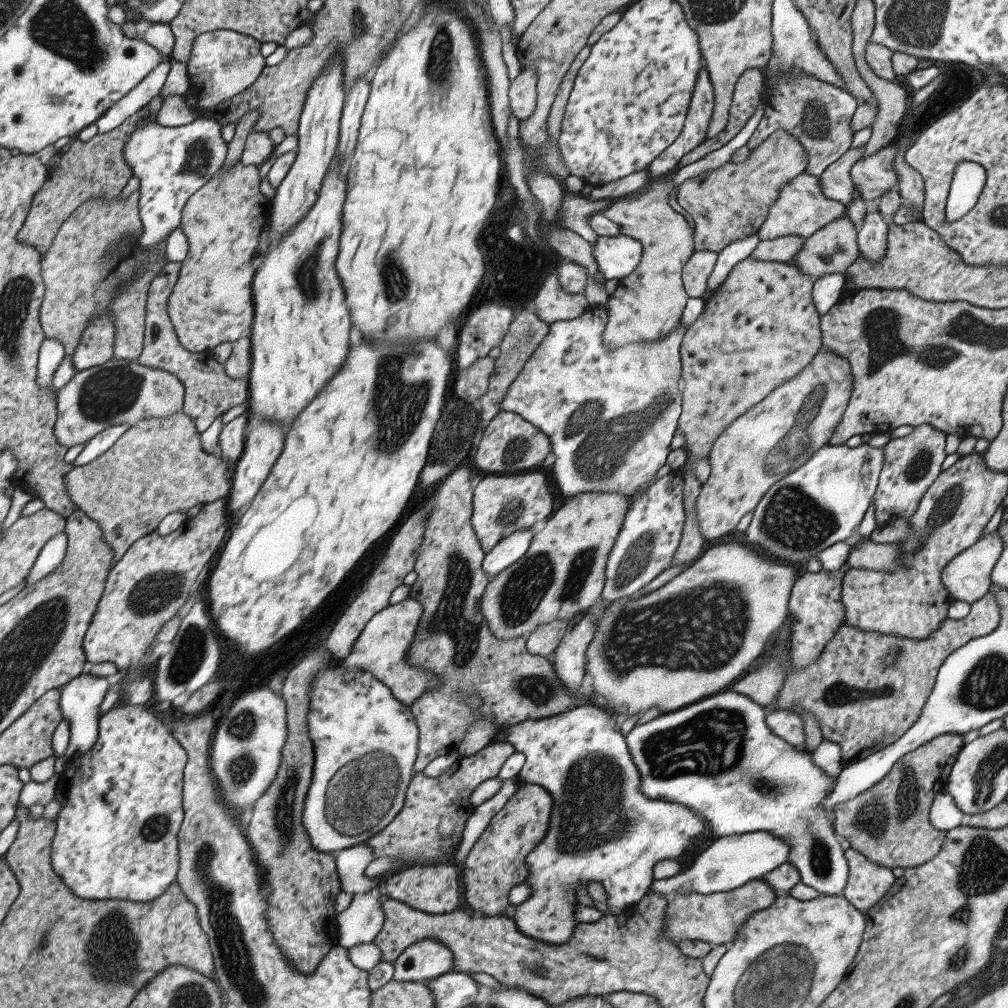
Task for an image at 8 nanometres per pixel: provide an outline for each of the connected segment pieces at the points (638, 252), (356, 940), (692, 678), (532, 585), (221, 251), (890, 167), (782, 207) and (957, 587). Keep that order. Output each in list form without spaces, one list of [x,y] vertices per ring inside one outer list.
[[[598,236],[593,247],[596,264],[606,281],[632,274],[642,260],[642,243],[631,236]]]
[[[380,886],[365,893],[354,894],[352,903],[342,914],[337,914],[338,945],[350,949],[358,944],[373,942],[384,924]]]
[[[720,544],[710,550],[704,550],[700,558],[693,561],[681,574],[668,581],[664,586],[642,596],[642,598],[630,599],[623,604],[620,609],[611,610],[612,604],[606,607],[604,616],[598,622],[594,640],[590,642],[586,650],[586,674],[592,678],[592,694],[588,697],[587,704],[594,704],[604,708],[612,714],[617,714],[616,709],[622,705],[626,706],[626,718],[638,714],[641,716],[649,708],[657,707],[660,712],[668,713],[691,705],[702,698],[710,697],[739,680],[743,674],[752,666],[752,662],[764,653],[772,634],[786,623],[788,618],[788,602],[790,600],[790,590],[796,582],[796,572],[792,566],[780,563],[777,560],[767,559],[754,552],[752,548],[742,544]]]
[[[588,491],[574,496],[554,511],[533,536],[525,556],[504,568],[497,576],[491,577],[490,584],[482,594],[480,611],[494,636],[501,639],[522,637],[554,620],[569,620],[594,605],[602,594],[608,556],[622,530],[629,506],[630,499],[622,493]]]
[[[238,162],[238,164],[234,164],[232,168],[224,168],[224,166],[222,166],[220,170],[212,176],[212,180],[210,180],[208,184],[204,184],[198,192],[194,192],[194,194],[188,198],[188,202],[186,202],[186,206],[184,206],[179,226],[180,229],[184,231],[184,235],[188,237],[188,256],[181,262],[180,274],[174,286],[174,290],[170,293],[169,301],[167,302],[167,310],[173,328],[177,333],[180,345],[190,352],[202,353],[203,351],[212,350],[215,346],[223,344],[224,342],[234,342],[251,336],[253,317],[255,316],[252,299],[252,281],[254,280],[256,271],[250,262],[252,262],[253,255],[255,255],[258,248],[260,248],[260,231],[262,231],[264,223],[268,220],[273,206],[272,200],[268,199],[260,192],[260,182],[261,176],[259,167],[254,164],[244,166],[242,162]]]
[[[894,143],[890,144],[868,157],[864,157],[864,159],[861,158],[850,169],[853,186],[860,192],[860,199],[872,201],[880,198],[890,190],[899,190],[898,174],[894,172],[894,157],[896,157],[896,151],[898,151],[896,145]]]
[[[804,172],[782,186],[778,199],[770,205],[770,213],[756,233],[761,241],[786,235],[800,235],[807,239],[826,224],[838,217],[844,217],[845,214],[846,204],[826,198],[820,190],[820,178]]]
[[[996,529],[984,539],[978,540],[976,544],[962,550],[958,556],[955,556],[946,564],[946,569],[942,574],[942,583],[944,583],[944,586],[950,591],[955,600],[964,600],[968,604],[974,604],[976,600],[989,592],[993,566],[1004,549],[1002,537],[998,535],[998,529]]]

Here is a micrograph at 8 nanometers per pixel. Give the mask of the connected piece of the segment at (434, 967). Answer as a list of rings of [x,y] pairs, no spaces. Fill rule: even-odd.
[[[434,938],[410,944],[394,961],[393,979],[402,982],[428,981],[449,972],[454,963],[450,948]]]

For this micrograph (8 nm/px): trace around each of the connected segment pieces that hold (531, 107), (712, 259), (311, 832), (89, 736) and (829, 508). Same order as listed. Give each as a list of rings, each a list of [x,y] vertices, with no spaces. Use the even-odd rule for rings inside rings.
[[[536,68],[521,70],[509,86],[511,111],[518,119],[528,118],[536,110],[537,104]]]
[[[704,250],[695,251],[690,256],[682,270],[683,285],[689,298],[701,298],[704,295],[717,258],[717,252]]]
[[[342,660],[314,674],[310,688],[308,733],[315,752],[312,781],[303,807],[302,824],[312,847],[332,853],[364,844],[396,818],[404,807],[417,759],[419,728],[410,706],[394,698],[392,690],[370,672],[346,670]]]
[[[83,672],[60,688],[60,711],[62,711],[62,718],[68,719],[68,730],[70,731],[68,749],[64,753],[67,760],[74,756],[80,756],[80,754],[86,754],[96,744],[99,732],[99,717],[101,716],[98,714],[98,707],[104,700],[110,685],[107,677]]]
[[[866,443],[856,448],[845,444],[826,444],[816,449],[806,463],[788,473],[788,476],[784,476],[765,492],[753,510],[750,528],[746,530],[746,542],[764,548],[766,556],[772,554],[796,562],[808,560],[836,542],[853,541],[857,537],[857,530],[866,510],[871,508],[883,466],[884,448],[872,448]]]

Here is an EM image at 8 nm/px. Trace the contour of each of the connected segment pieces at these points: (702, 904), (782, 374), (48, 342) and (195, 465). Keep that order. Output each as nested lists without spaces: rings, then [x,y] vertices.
[[[764,878],[748,881],[740,888],[726,892],[712,892],[712,894],[676,894],[668,899],[667,916],[664,917],[664,932],[672,943],[679,945],[684,939],[702,940],[711,945],[730,944],[738,930],[744,926],[750,916],[760,910],[769,908],[777,899],[776,892]]]
[[[750,256],[736,264],[736,266],[732,268],[732,272],[726,277],[726,281],[724,281],[724,283],[722,283],[722,285],[720,285],[706,300],[703,312],[688,328],[687,333],[684,334],[682,338],[682,344],[680,345],[680,363],[682,366],[682,412],[678,421],[677,431],[680,431],[682,436],[684,436],[684,447],[689,456],[696,458],[696,460],[707,459],[712,446],[729,424],[732,424],[738,416],[742,416],[746,410],[762,402],[776,386],[780,386],[780,384],[798,375],[814,359],[818,351],[821,350],[821,316],[814,305],[812,295],[813,286],[814,281],[812,280],[812,276],[802,273],[794,264],[760,261]]]
[[[46,339],[40,345],[39,360],[37,365],[37,378],[40,390],[52,390],[54,395],[58,395],[58,390],[52,386],[52,380],[56,370],[64,361],[64,346],[57,339]]]
[[[180,409],[170,417],[139,420],[102,456],[66,473],[66,494],[78,509],[102,527],[104,541],[114,549],[112,564],[124,556],[133,542],[156,531],[160,521],[171,512],[186,513],[196,505],[211,503],[229,494],[232,486],[229,467],[224,465],[224,459],[204,451],[202,445],[192,417]]]

